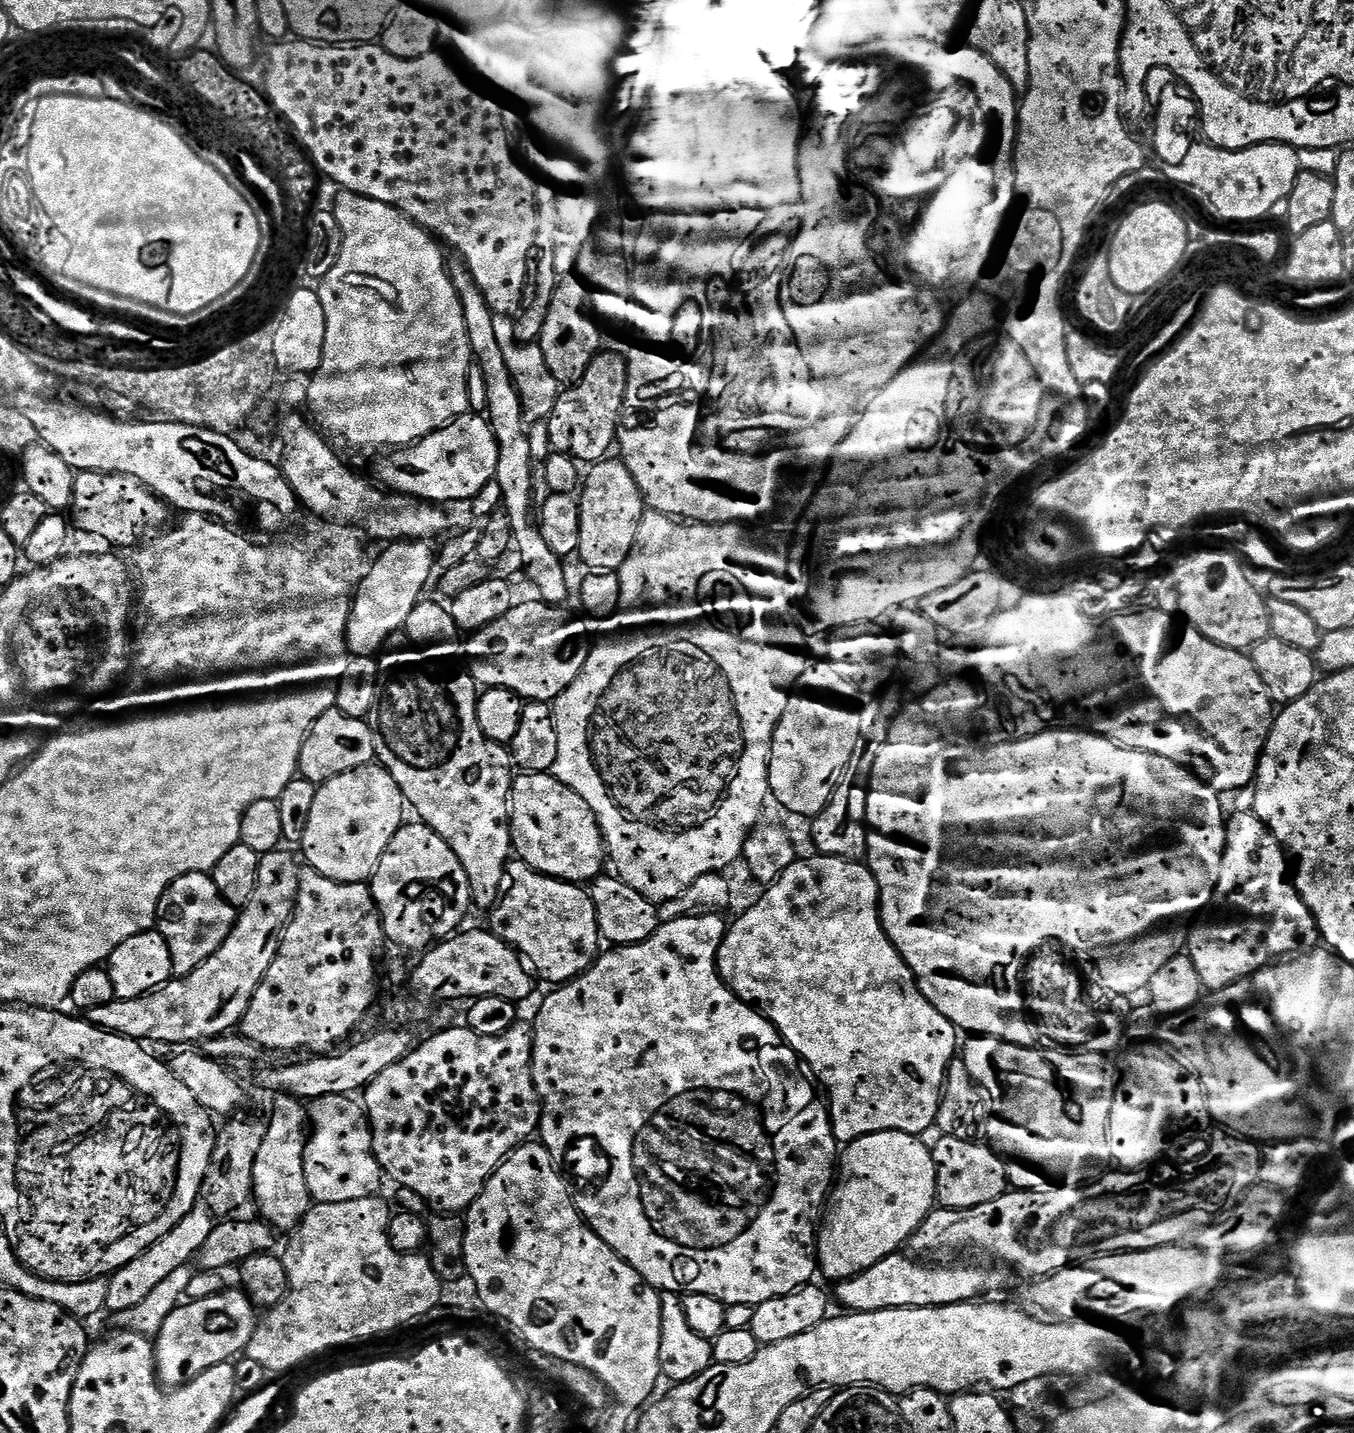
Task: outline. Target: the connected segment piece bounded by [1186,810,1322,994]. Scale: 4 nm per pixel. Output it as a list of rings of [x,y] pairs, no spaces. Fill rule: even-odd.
[[[1236,812],[1226,820],[1226,846],[1222,858],[1222,874],[1212,896],[1208,920],[1204,920],[1186,936],[1186,955],[1198,969],[1202,986],[1212,994],[1229,988],[1234,982],[1253,976],[1258,970],[1293,954],[1312,950],[1321,943],[1320,928],[1311,910],[1302,902],[1296,881],[1290,871],[1290,857],[1274,834],[1255,812]]]

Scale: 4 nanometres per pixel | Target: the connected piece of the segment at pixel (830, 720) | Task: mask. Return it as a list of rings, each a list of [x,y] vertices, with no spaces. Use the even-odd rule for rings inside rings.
[[[827,662],[809,663],[808,669],[800,676],[799,687],[805,688],[805,696],[789,695],[788,705],[774,730],[774,738],[768,755],[768,790],[771,799],[777,800],[788,812],[796,816],[816,817],[819,812],[826,810],[832,797],[833,781],[843,772],[850,762],[850,754],[854,754],[854,745],[858,743],[858,714],[859,707],[852,705],[851,696],[854,689],[834,666]]]

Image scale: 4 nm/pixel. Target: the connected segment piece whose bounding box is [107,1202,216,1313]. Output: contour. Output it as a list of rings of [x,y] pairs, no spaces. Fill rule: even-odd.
[[[198,1202],[191,1208],[190,1214],[170,1234],[164,1235],[154,1246],[144,1251],[133,1262],[117,1269],[111,1275],[107,1288],[107,1309],[111,1313],[115,1313],[134,1308],[134,1306],[143,1302],[147,1296],[150,1296],[150,1292],[160,1282],[163,1282],[170,1273],[189,1263],[199,1253],[199,1250],[205,1245],[206,1240],[213,1232],[215,1225],[215,1217],[209,1208],[203,1202]]]

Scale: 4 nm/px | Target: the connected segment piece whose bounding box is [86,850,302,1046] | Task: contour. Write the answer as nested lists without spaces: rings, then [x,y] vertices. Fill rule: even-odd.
[[[277,850],[274,852],[265,852],[263,855],[260,857],[260,865],[258,866],[258,886],[254,886],[254,898],[250,898],[250,902],[245,906],[245,908],[239,909],[237,918],[236,918],[236,924],[234,927],[232,927],[232,932],[230,935],[226,938],[226,942],[222,942],[222,946],[218,946],[218,950],[214,950],[214,954],[210,954],[210,958],[206,958],[206,962],[202,962],[202,966],[198,966],[194,971],[192,971],[190,974],[186,974],[185,976],[177,976],[171,980],[168,981],[167,984],[163,984],[162,987],[156,988],[152,992],[147,992],[146,994],[142,994],[138,998],[126,998],[125,1000],[111,1000],[110,1002],[106,1002],[106,1006],[94,1006],[94,1010],[90,1010],[89,1012],[86,1013],[86,1019],[89,1020],[91,1024],[94,1026],[98,1026],[99,1028],[105,1028],[106,1031],[108,1032],[113,1032],[114,1034],[118,1034],[119,1036],[125,1036],[126,1038],[130,1038],[131,1040],[139,1040],[141,1042],[149,1042],[148,1040],[153,1040],[154,1043],[156,1044],[180,1044],[176,1046],[192,1046],[195,1044],[192,1044],[197,1040],[197,1042],[203,1042],[206,1040],[209,1040],[211,1036],[220,1036],[224,1033],[231,1033],[233,1029],[239,1025],[240,1021],[244,1019],[244,1015],[246,1014],[246,1010],[250,1006],[250,1002],[254,998],[254,994],[258,990],[258,986],[262,982],[262,978],[266,974],[266,970],[270,970],[270,966],[274,962],[274,958],[278,954],[278,950],[280,949],[280,940],[282,937],[284,937],[284,929],[288,927],[288,924],[292,921],[292,911],[296,909],[296,899],[298,898],[298,886],[300,885],[300,874],[302,871],[301,865],[298,863],[296,865],[296,860],[294,857],[291,856],[290,853],[284,852],[285,850]]]

